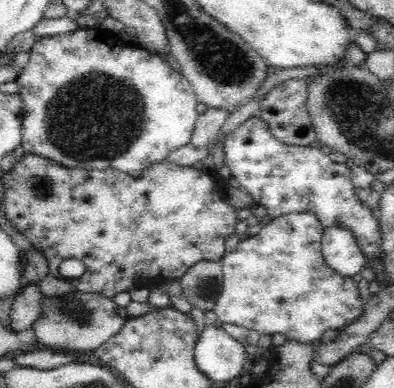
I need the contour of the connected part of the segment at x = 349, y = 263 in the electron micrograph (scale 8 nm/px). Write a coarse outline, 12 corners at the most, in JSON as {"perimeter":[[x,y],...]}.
{"perimeter":[[347,227],[325,229],[326,264],[351,278],[367,267]]}

